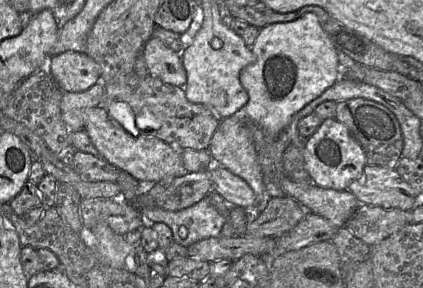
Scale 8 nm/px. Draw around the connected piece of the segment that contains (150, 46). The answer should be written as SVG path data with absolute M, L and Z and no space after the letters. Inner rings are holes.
M151 37L144 44L141 54L151 76L173 86L183 87L186 84L181 57L159 38Z

